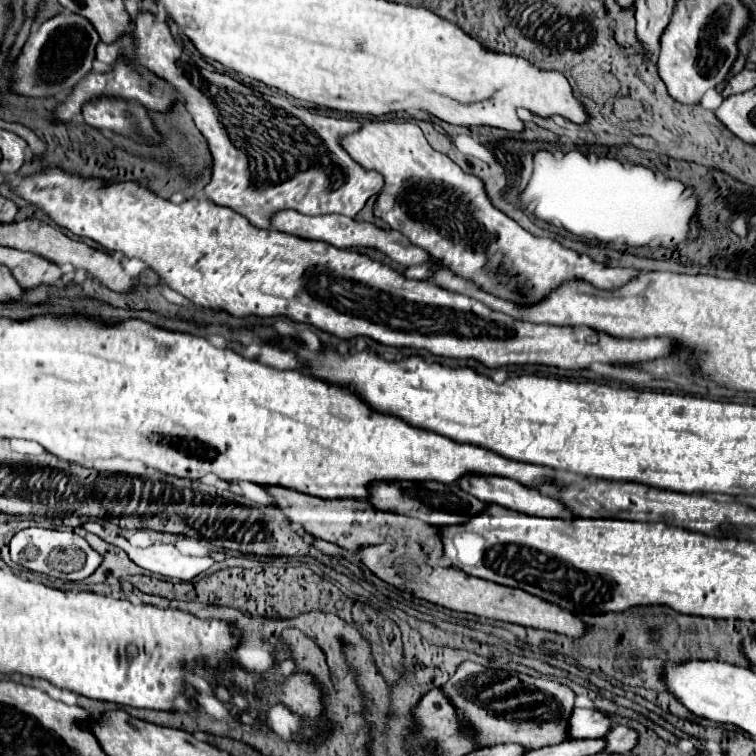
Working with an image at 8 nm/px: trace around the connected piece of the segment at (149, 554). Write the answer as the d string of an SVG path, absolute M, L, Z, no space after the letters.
M87 521L83 525L83 529L89 531L89 533L95 533L103 541L107 541L107 543L123 549L135 565L139 565L139 567L143 567L143 569L147 569L151 573L169 577L169 579L191 581L193 577L197 577L199 573L203 573L205 569L209 569L213 565L211 557L189 557L189 555L179 553L179 549L175 545L155 543L155 545L145 547L145 549L133 547L127 539L123 539L123 537L119 537L115 533L105 531L95 521Z

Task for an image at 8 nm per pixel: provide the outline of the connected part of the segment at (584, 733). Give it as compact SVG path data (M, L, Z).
M575 707L569 719L571 739L597 739L605 737L611 729L611 717L599 709L579 709Z

